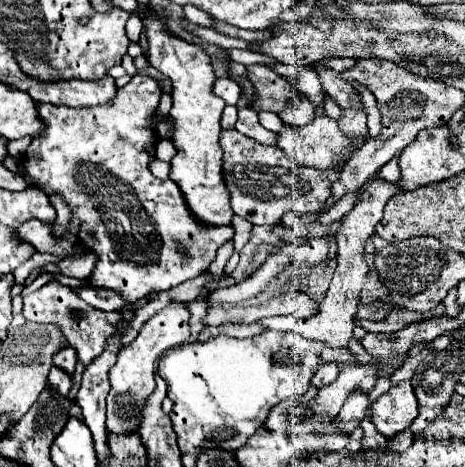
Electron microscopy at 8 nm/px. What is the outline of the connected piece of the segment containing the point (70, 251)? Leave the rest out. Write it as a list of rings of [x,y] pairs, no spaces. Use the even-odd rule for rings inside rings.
[[[136,74],[126,86],[120,88],[116,100],[104,106],[68,108],[36,102],[40,120],[44,122],[44,126],[48,126],[48,130],[44,130],[44,134],[40,134],[40,138],[30,144],[22,158],[28,172],[26,182],[30,182],[32,178],[38,182],[38,188],[44,188],[44,192],[62,194],[70,204],[74,218],[70,232],[64,234],[60,240],[50,234],[52,224],[44,224],[38,220],[24,222],[20,226],[20,238],[30,242],[38,252],[50,252],[56,256],[76,256],[86,252],[96,254],[98,262],[90,276],[90,284],[116,290],[124,298],[124,302],[130,304],[130,310],[134,310],[134,304],[138,300],[148,298],[152,292],[170,290],[202,274],[216,258],[216,250],[234,236],[232,226],[216,228],[196,222],[188,206],[184,206],[180,188],[170,180],[158,180],[148,170],[148,164],[156,152],[156,134],[148,126],[152,112],[158,106],[160,94],[162,90],[156,80]],[[178,248],[182,248],[188,258],[180,256]]]

